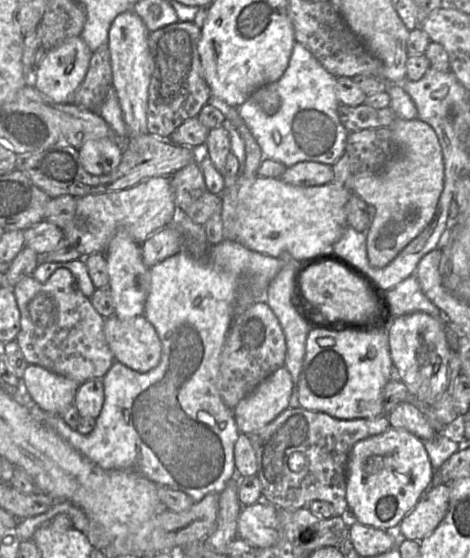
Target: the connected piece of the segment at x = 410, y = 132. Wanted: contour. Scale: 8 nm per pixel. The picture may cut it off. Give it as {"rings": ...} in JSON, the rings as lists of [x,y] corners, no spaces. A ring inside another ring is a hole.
{"rings":[[[395,118],[389,126],[398,152],[378,173],[351,174],[351,191],[368,206],[366,249],[373,268],[388,265],[432,220],[443,189],[442,151],[433,128],[420,119]]]}

